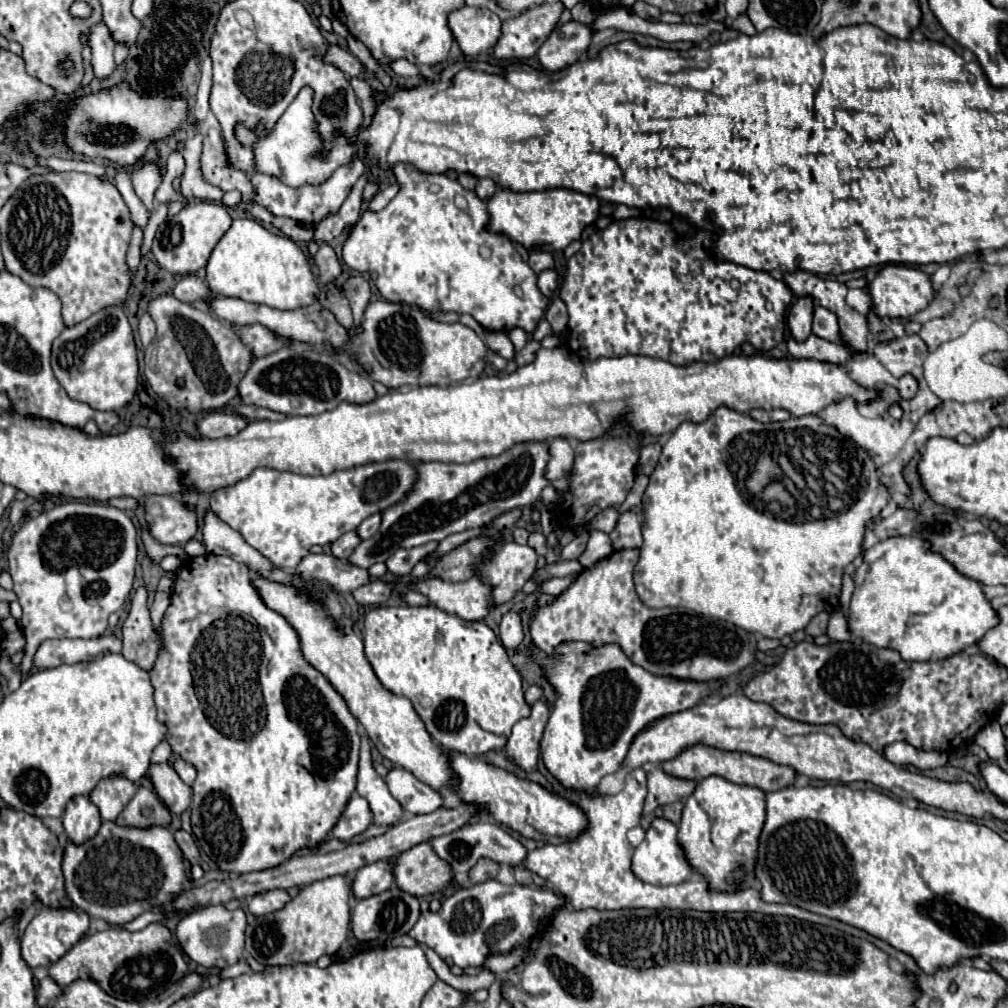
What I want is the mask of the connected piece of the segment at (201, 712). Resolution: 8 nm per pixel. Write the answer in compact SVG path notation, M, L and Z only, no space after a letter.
M200 555L186 559L182 563L182 569L176 573L176 587L170 597L170 605L160 621L160 629L160 651L150 671L150 681L158 707L158 721L166 725L166 739L172 745L172 751L196 769L196 781L192 785L192 831L204 853L210 853L212 861L216 861L222 871L246 873L280 865L288 861L292 853L296 853L296 849L302 849L304 845L318 845L320 841L324 841L356 789L360 749L358 721L350 713L342 695L332 687L332 683L302 657L296 629L280 613L264 605L258 589L252 583L250 569L224 555Z

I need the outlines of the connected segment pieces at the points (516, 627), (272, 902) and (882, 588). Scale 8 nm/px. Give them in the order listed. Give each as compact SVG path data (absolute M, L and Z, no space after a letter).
M508 611L502 617L502 623L500 623L500 639L502 639L504 647L516 647L516 645L520 645L522 637L524 637L524 633L522 633L520 617L514 611Z
M272 889L272 891L262 891L256 893L254 897L248 899L248 911L252 915L264 915L264 913L274 913L276 909L282 909L288 901L288 893L282 889Z
M890 537L886 541L880 541L876 543L874 547L866 549L862 553L862 561L860 565L856 567L854 571L854 593L852 593L852 599L850 599L850 611L848 611L848 629L852 635L864 639L866 643L870 645L876 645L876 647L890 647L894 651L900 653L900 657L904 661L938 661L938 659L944 659L944 657L950 657L950 655L956 655L960 653L964 647L970 647L970 645L976 645L976 641L988 631L992 629L992 625L996 625L996 613L992 613L992 605L990 601L984 597L982 593L982 585L978 581L972 581L964 575L960 575L954 565L950 565L944 557L940 557L938 553L932 553L930 551L930 545L922 539L922 537Z

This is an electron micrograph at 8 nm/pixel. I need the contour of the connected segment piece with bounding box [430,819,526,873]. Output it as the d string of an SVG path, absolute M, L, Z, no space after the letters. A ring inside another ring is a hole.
M482 819L478 823L466 825L462 829L456 829L448 835L440 835L440 837L432 837L430 839L436 855L444 861L448 861L452 865L452 869L456 873L468 873L472 869L472 865L480 859L480 857L488 857L492 861L498 863L508 863L508 865L520 865L520 861L524 859L524 845L520 841L516 841L512 835L508 835L498 823L490 821L490 819Z

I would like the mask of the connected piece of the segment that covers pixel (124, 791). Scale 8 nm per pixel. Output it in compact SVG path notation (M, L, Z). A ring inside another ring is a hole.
M110 775L94 787L90 797L96 803L96 807L100 809L102 819L114 821L120 815L120 811L124 809L124 805L134 797L136 789L138 785L130 781L126 775Z

